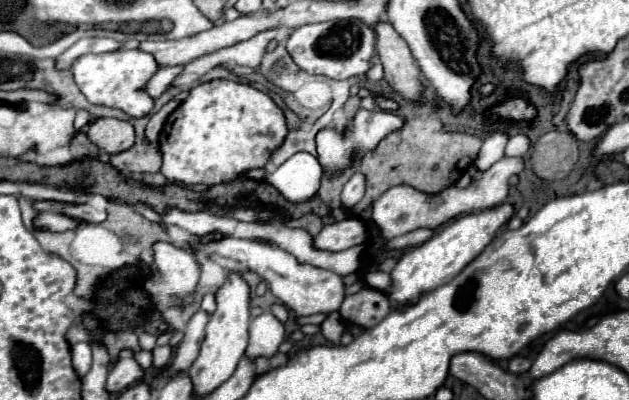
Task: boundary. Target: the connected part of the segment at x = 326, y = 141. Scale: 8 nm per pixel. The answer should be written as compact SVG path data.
M359 109L357 115L353 117L351 121L351 127L345 131L345 133L337 133L335 129L323 129L319 131L317 135L317 159L319 163L323 165L323 171L325 173L333 173L337 169L345 169L353 157L361 157L365 155L369 149L377 147L377 143L391 131L395 129L401 129L403 127L403 119L389 113L389 111L381 111L381 109L375 109L375 111L365 111L365 109Z

